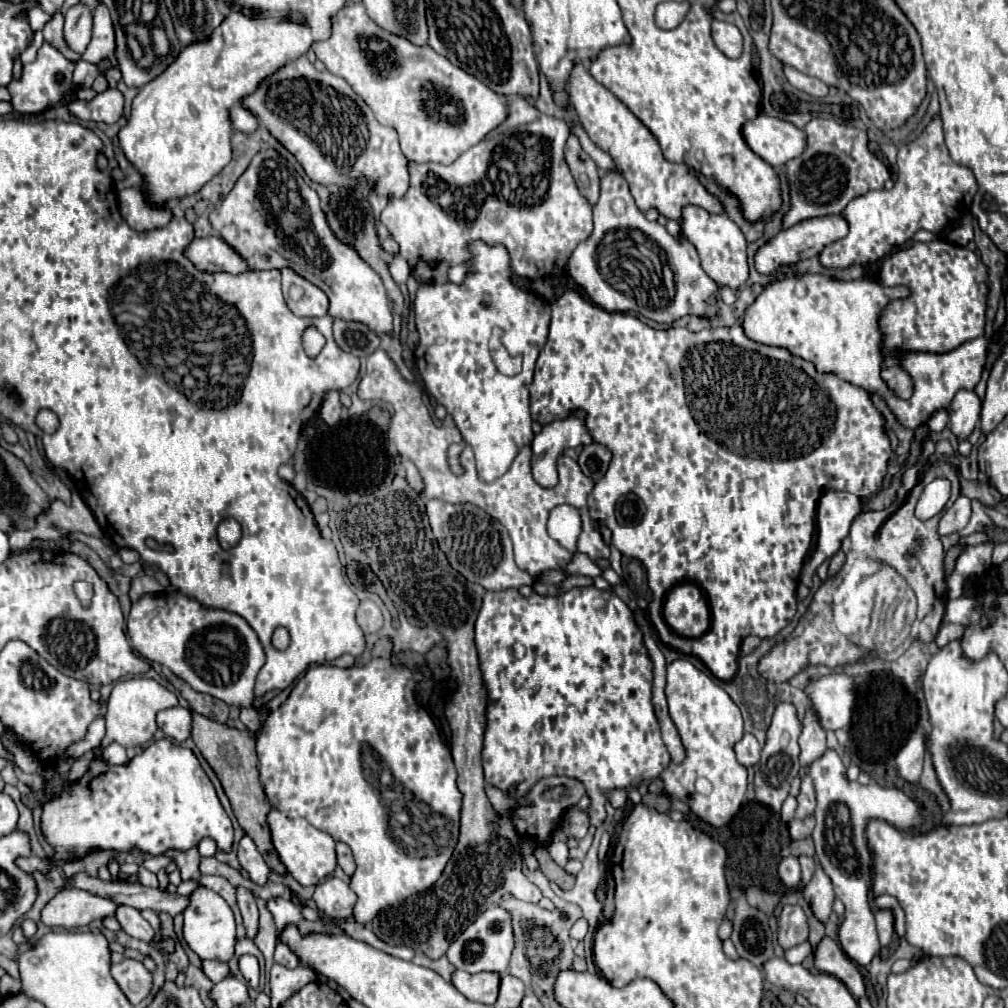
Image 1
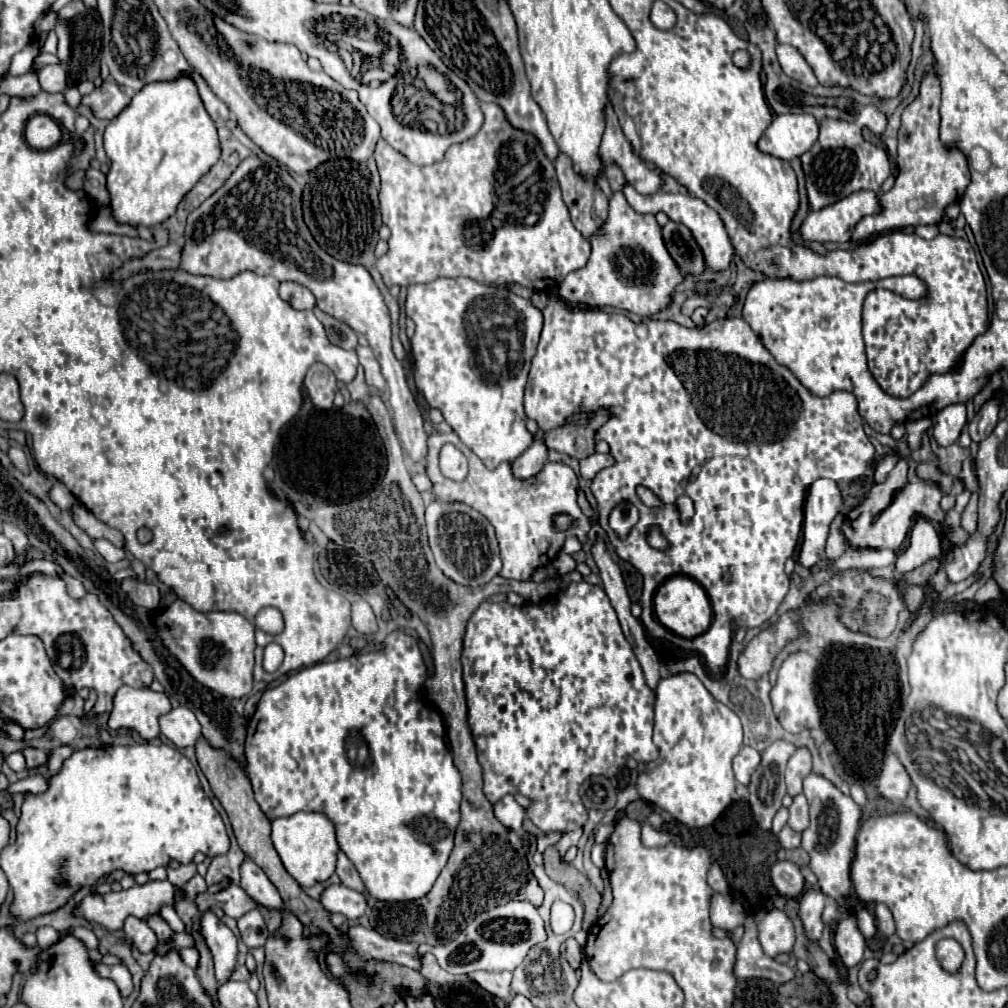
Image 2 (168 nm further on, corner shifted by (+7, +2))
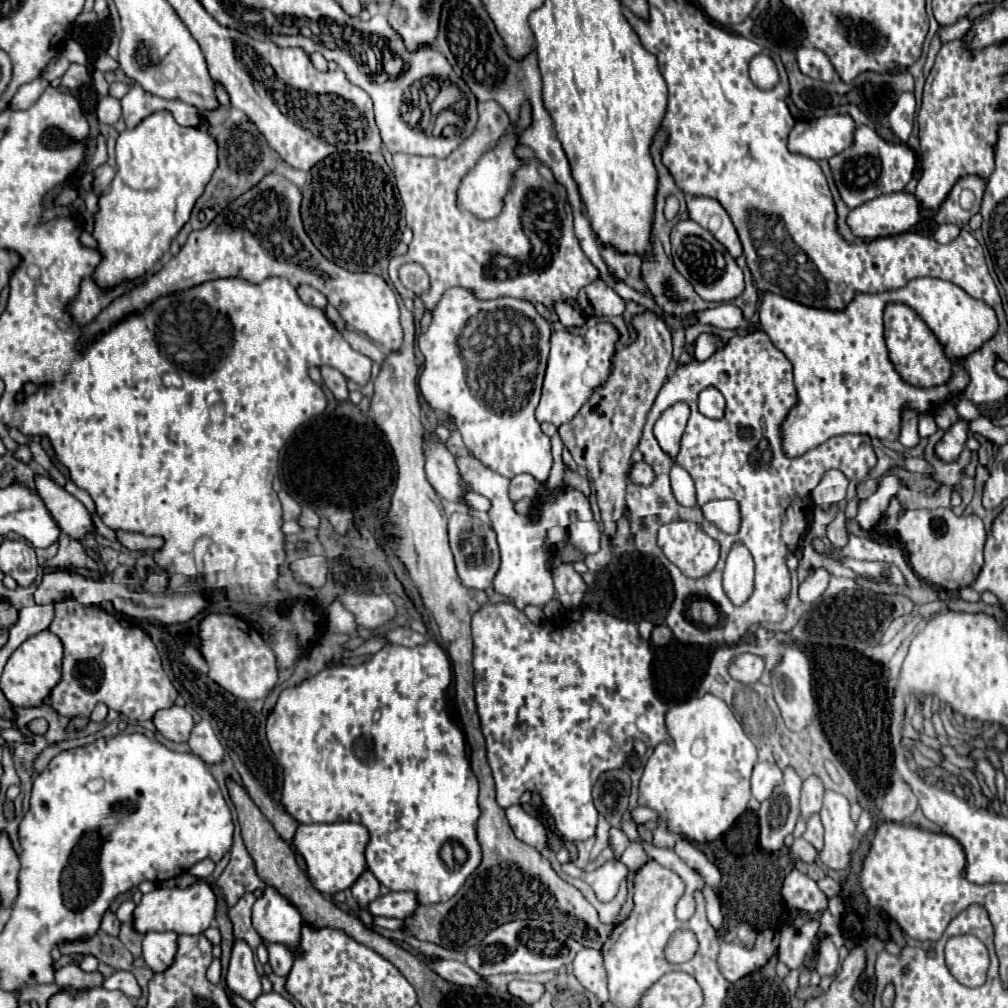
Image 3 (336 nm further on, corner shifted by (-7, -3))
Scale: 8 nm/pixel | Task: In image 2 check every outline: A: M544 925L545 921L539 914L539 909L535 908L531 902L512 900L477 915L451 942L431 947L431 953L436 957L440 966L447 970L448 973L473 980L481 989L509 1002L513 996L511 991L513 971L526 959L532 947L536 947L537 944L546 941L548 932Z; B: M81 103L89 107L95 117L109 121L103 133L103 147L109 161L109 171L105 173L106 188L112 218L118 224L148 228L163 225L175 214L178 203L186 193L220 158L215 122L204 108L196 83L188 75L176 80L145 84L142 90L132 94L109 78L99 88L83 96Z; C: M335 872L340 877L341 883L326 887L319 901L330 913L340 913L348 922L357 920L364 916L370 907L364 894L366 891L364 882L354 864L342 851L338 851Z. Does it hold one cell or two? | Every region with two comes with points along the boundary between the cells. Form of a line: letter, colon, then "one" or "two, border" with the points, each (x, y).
A: two, border (512, 971), (475, 970), (465, 976)
B: two, border (132, 94), (128, 104), (109, 121)
C: two, border (341, 882), (351, 889), (363, 892)

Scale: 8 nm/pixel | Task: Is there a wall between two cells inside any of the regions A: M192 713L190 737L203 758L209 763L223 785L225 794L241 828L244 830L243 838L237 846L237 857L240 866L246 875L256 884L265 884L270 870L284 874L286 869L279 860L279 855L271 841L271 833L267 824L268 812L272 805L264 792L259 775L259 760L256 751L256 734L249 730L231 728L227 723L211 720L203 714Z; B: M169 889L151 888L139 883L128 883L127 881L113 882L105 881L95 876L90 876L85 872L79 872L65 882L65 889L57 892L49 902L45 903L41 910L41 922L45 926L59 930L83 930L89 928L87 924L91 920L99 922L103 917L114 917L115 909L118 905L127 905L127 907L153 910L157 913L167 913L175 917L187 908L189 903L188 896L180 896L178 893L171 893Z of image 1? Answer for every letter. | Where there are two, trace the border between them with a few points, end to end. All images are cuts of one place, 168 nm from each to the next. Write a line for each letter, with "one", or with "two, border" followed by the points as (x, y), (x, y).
A: two, border (244, 834), (252, 840), (270, 869)
B: two, border (65, 889), (84, 889), (96, 895), (107, 897), (117, 905)

